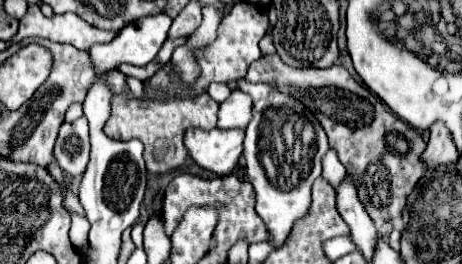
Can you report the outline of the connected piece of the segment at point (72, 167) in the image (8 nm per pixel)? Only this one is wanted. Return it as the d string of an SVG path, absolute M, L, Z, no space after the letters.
M86 116L74 120L72 124L62 124L54 148L54 158L68 176L80 176L86 172L90 158L90 138Z

